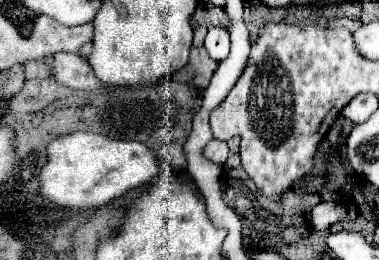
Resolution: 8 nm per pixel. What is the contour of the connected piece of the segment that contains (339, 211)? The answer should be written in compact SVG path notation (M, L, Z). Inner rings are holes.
M321 202L311 210L311 224L315 230L325 230L347 218L347 208L339 202Z

